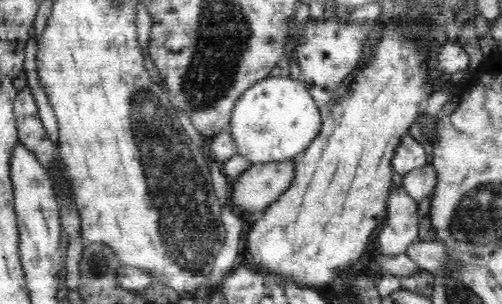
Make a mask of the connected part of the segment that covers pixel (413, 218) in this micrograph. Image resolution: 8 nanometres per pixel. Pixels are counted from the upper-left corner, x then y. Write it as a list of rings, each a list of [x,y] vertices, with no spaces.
[[[403,186],[391,187],[386,201],[385,221],[381,225],[377,249],[387,256],[405,253],[419,231],[419,205]]]

